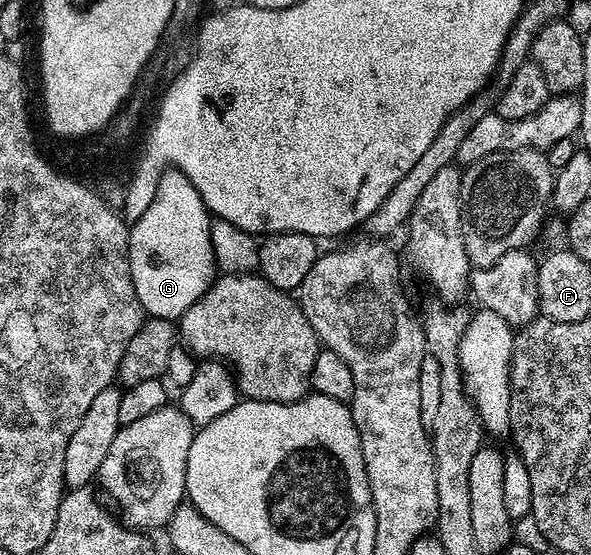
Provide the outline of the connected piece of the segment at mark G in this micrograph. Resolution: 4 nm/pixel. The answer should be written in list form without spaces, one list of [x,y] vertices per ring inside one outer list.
[[[166,167],[156,184],[155,198],[152,199],[151,205],[143,212],[137,221],[130,225],[129,242],[128,242],[128,264],[131,266],[132,285],[135,286],[135,292],[139,297],[139,302],[143,305],[145,312],[154,319],[177,320],[182,313],[190,308],[213,284],[217,276],[216,264],[214,262],[214,248],[211,246],[210,226],[212,224],[211,214],[202,200],[202,196],[195,188],[194,184],[187,178],[185,172],[177,168]]]

